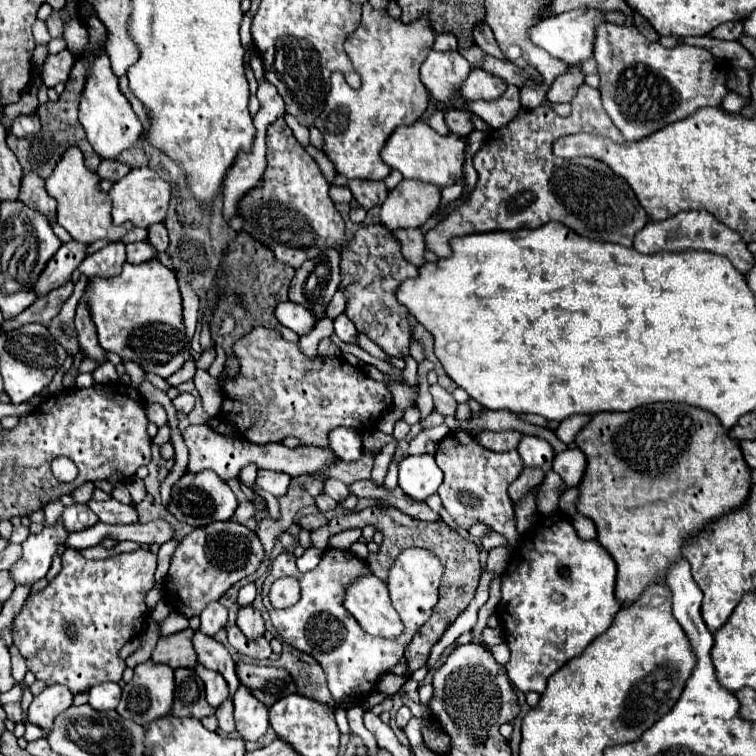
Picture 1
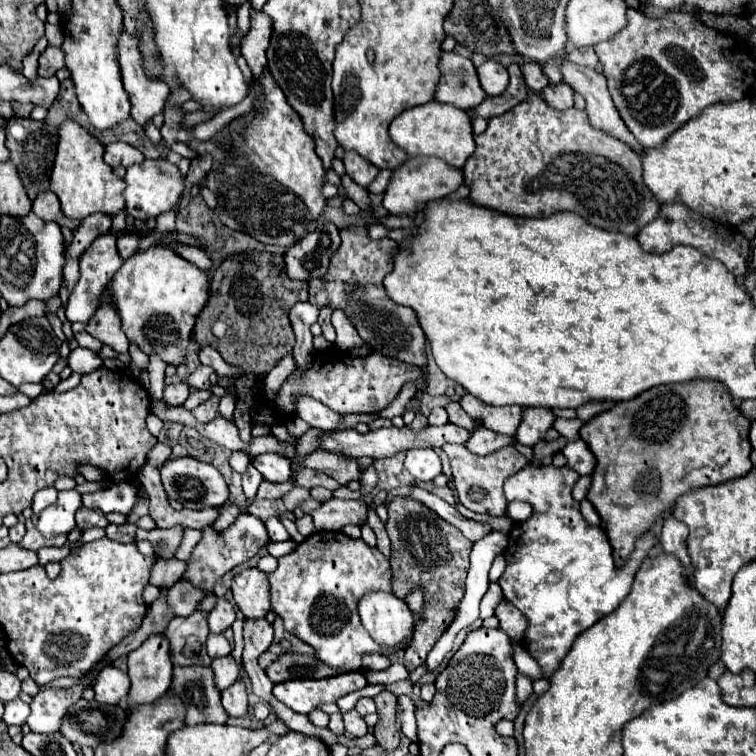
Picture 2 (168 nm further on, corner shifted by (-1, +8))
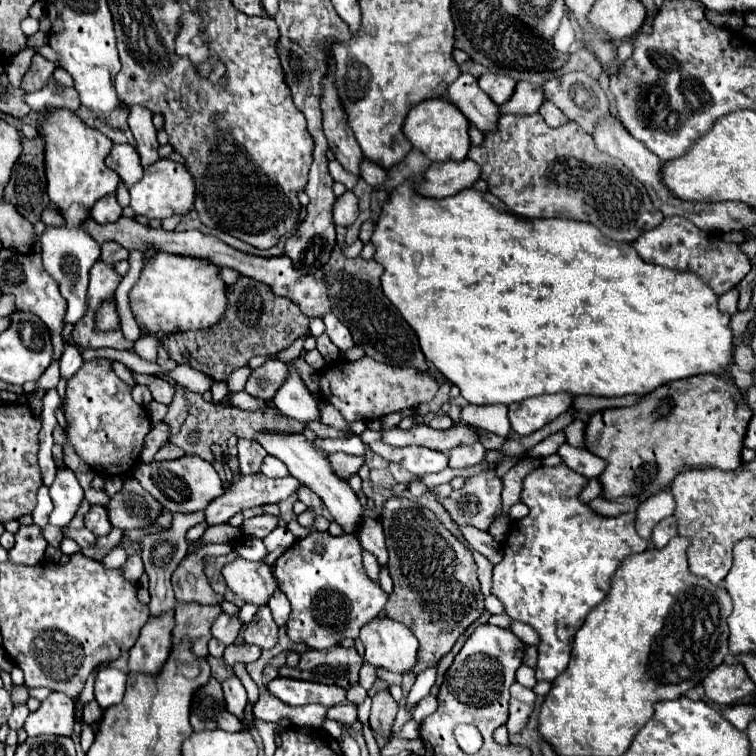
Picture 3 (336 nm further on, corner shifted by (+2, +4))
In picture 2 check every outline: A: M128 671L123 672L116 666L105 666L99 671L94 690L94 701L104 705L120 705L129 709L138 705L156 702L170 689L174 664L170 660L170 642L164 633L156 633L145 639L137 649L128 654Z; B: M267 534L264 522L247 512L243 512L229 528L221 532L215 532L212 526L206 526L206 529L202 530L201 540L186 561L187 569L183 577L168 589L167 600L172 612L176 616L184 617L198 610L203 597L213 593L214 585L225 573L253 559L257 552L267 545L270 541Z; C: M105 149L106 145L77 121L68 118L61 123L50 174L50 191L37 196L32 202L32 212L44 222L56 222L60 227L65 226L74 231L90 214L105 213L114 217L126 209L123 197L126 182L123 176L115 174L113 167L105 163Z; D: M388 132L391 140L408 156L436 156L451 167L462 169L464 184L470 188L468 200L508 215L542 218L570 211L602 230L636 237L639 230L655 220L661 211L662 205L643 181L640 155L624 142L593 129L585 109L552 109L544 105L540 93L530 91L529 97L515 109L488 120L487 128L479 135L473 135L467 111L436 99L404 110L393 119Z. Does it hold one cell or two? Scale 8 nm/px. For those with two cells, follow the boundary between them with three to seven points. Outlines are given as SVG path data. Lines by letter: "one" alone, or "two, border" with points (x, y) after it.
A: two, border (126, 673), (130, 685), (122, 701), (123, 703)
B: two, border (183, 577), (189, 579), (206, 594)
C: two, border (50, 191), (61, 204), (61, 210), (68, 217), (80, 221)
D: two, border (474, 135), (475, 147), (462, 165), (462, 169)

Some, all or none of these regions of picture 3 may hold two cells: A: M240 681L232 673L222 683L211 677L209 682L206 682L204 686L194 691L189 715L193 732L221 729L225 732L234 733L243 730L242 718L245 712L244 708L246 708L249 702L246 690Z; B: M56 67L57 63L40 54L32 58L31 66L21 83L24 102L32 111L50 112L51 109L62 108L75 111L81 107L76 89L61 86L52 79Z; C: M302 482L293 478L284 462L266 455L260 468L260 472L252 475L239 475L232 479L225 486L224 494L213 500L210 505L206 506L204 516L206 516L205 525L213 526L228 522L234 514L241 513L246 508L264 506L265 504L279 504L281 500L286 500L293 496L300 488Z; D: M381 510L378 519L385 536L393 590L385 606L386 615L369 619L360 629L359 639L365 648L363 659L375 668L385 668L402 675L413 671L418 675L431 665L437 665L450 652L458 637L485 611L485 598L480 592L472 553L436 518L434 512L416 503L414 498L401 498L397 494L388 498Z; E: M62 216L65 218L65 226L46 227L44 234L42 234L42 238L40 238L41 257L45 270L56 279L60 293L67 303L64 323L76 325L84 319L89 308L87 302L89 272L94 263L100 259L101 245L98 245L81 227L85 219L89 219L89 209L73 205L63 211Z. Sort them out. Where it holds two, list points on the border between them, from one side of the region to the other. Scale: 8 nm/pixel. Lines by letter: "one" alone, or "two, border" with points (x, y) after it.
A: two, border (221, 683), (225, 707), (241, 720)
B: two, border (51, 79), (35, 91), (23, 91)
C: two, border (260, 472), (273, 478), (289, 475)
D: two, border (386, 615), (403, 623), (418, 642), (415, 661), (412, 667), (413, 670)
E: one

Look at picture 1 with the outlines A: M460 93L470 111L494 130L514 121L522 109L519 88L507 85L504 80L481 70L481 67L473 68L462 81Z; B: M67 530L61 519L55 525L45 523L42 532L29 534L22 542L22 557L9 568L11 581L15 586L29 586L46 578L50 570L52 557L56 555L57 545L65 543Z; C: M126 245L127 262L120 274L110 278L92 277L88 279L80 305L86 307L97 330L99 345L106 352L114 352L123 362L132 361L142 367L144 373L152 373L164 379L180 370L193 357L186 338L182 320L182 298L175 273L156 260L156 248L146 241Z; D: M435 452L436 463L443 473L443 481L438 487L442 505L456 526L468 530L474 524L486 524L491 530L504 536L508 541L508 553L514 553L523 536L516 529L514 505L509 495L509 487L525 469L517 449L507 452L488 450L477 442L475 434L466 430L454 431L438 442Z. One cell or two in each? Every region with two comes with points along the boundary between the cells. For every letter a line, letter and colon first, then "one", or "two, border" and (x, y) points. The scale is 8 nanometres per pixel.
A: two, border (507, 85), (505, 90), (494, 99), (465, 101)
B: one
C: two, border (155, 259), (148, 259), (137, 263), (127, 261)
D: one

